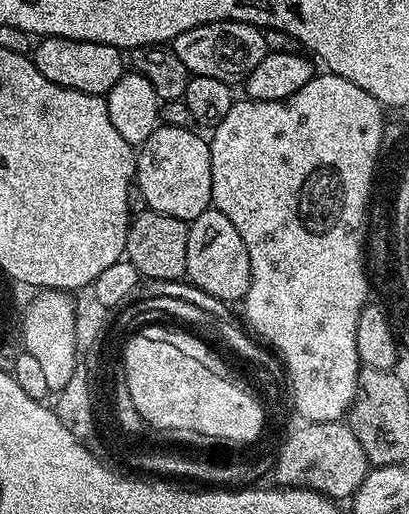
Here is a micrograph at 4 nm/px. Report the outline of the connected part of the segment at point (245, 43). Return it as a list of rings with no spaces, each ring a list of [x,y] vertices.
[[[212,22],[187,28],[187,32],[179,32],[179,36],[173,38],[171,49],[183,60],[183,68],[187,68],[192,77],[211,76],[211,80],[230,84],[244,83],[267,52],[264,33],[246,22]]]

